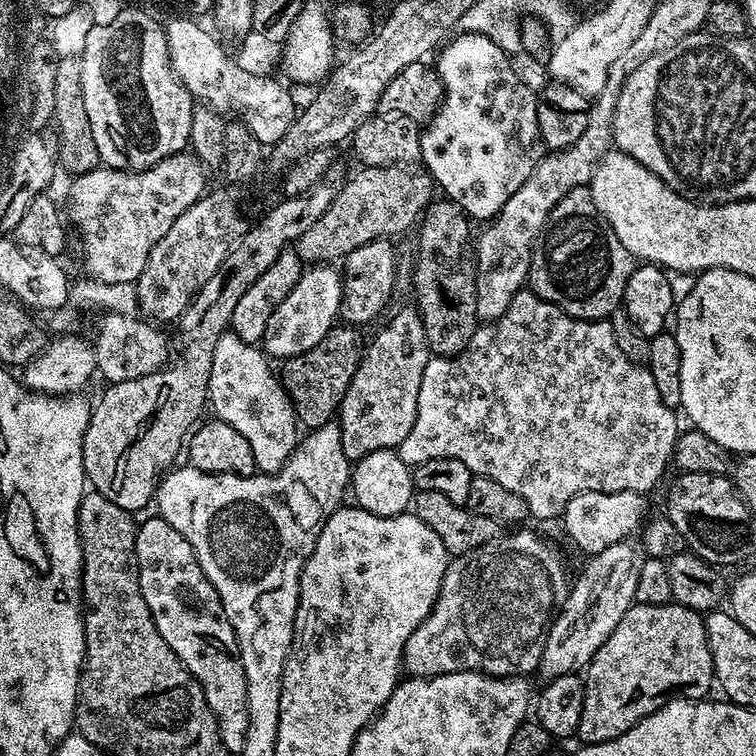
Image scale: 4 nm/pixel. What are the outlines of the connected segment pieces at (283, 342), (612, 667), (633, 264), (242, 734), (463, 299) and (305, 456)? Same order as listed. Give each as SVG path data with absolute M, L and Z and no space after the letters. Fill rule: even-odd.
M315 265L301 273L294 290L275 308L263 330L260 346L269 359L285 360L310 350L335 325L340 313L343 277L331 265Z
M633 603L626 610L622 622L614 626L614 634L594 654L584 676L584 709L580 723L579 739L584 744L601 744L629 732L639 720L651 712L659 712L665 704L679 698L698 701L705 699L714 688L710 646L704 629L704 616L677 604L646 606Z
M587 187L570 190L570 194L554 206L552 216L560 224L588 225L574 229L565 240L549 248L533 247L527 287L538 298L557 304L575 320L608 320L621 307L626 282L637 268L637 261L630 250L618 242L618 234L614 234L612 227L598 218L600 211Z
M153 518L141 523L136 530L136 557L140 593L150 606L158 634L166 638L166 646L178 654L182 666L202 686L208 709L216 715L220 741L230 754L239 754L246 741L247 688L246 673L240 661L235 630L227 620L223 604L199 565L190 542L170 526L170 522ZM184 600L192 600L204 612L180 612Z
M447 198L433 199L424 209L418 224L420 233L416 236L416 261L412 264L412 288L416 291L414 307L420 313L428 350L432 356L459 356L478 327L476 273L470 263L468 224L470 225L469 217L460 211L456 203Z
M329 422L321 428L305 431L292 455L280 469L284 471L284 476L288 476L288 480L296 480L296 484L300 484L300 488L312 496L312 504L316 504L316 512L320 512L320 516L316 516L315 528L323 528L332 513L341 507L343 500L340 499L344 492L346 496L350 488L350 461L342 450L339 423Z

